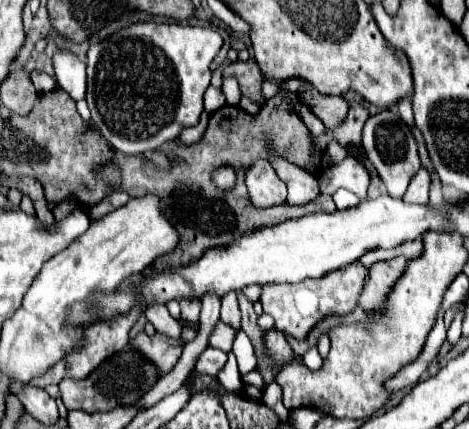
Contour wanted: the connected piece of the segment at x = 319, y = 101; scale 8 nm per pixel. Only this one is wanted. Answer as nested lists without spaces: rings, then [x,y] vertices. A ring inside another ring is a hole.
[[[301,80],[305,86],[305,92],[299,92],[299,98],[311,108],[311,112],[325,124],[325,126],[337,126],[345,116],[347,116],[347,102],[343,96],[325,96],[317,92],[307,80]]]

